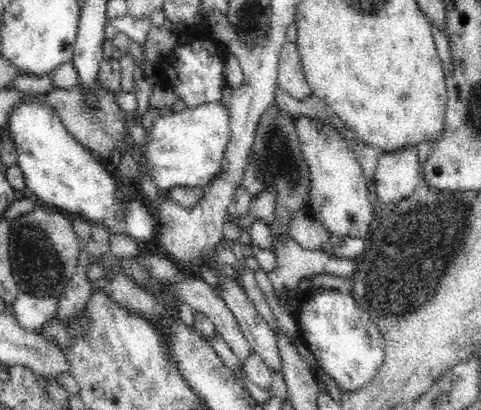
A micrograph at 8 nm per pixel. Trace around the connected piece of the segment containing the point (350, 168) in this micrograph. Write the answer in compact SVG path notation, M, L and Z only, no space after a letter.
M308 116L298 117L295 123L311 175L308 210L331 236L367 240L374 219L374 207L365 173L354 158L354 152L346 146L344 138L340 138L338 132L328 130L326 126L322 128Z

